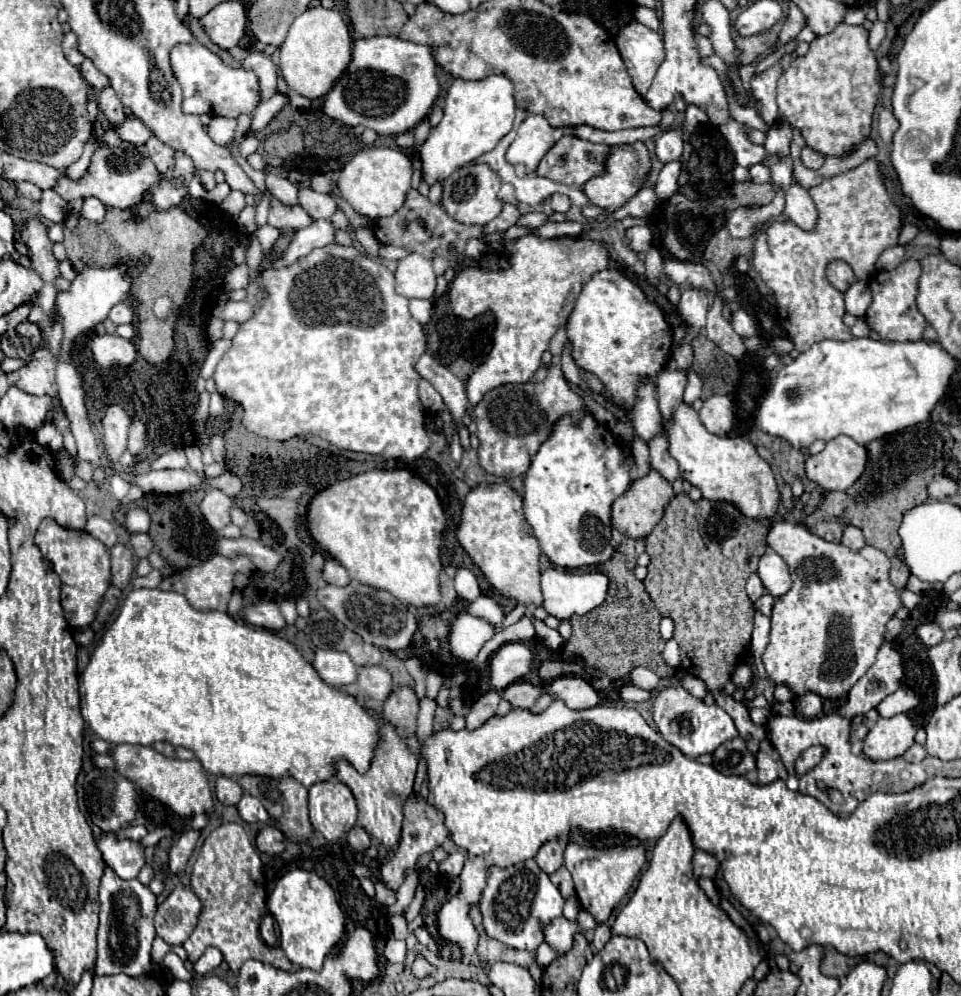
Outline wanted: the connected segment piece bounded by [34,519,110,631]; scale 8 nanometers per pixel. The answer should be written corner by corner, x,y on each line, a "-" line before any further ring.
44,519
34,537
42,557
50,563
52,571
60,577
60,603
64,617
72,631
86,629
94,619
102,603
106,589
110,587
110,553
104,543
98,543
86,531
74,531
60,527
54,519

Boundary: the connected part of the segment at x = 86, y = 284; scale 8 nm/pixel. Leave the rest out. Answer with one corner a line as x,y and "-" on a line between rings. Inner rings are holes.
118,265
116,269
92,269
86,267
82,273
76,275
76,279
72,281
68,291
60,291
56,305
58,311
62,315
64,321
64,343
62,343
62,359
70,359
70,349
72,343
78,335
94,329
98,323
102,323
108,317
110,307
114,307
116,303
124,301
130,289
130,277
126,273
128,265

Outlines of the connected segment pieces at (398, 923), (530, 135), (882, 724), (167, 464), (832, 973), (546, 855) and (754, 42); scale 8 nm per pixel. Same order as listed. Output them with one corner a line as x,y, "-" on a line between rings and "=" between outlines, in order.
393,916
389,919
391,937
405,941
410,935
410,930
408,929
407,923
403,916
=
528,115
518,127
516,139
508,147
506,161
512,165
524,165
528,173
534,173
546,151
562,135
568,135
572,131
572,127
550,127
542,115
=
894,715
890,719
880,717
878,723
870,729
868,737
864,739
862,751
866,757
880,761
880,759
894,759
904,755
914,743
916,727
908,715
=
182,449
168,451
152,463
154,470
182,469
182,467
186,467
186,455
184,455
=
828,949
824,955
824,961
822,961
822,973
828,977
844,979
852,967
854,967
854,959
848,955
842,955
834,949
=
550,841
550,843
544,843
536,855
536,863
538,867
552,875
554,871
558,871
562,867
562,853
564,853
564,847
558,843
558,841
=
732,29
732,39
734,39
734,45
738,47
740,51
740,57
738,57
738,65
750,65
754,63
756,59
762,57
762,53
766,53
768,49
774,47
776,43
776,31
766,31
762,35
754,35
750,39
742,39
734,29

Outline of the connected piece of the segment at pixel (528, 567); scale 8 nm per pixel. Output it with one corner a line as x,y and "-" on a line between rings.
480,483
466,495
456,539
482,569
492,587
524,605
540,605
540,547
524,519
522,497
506,483

